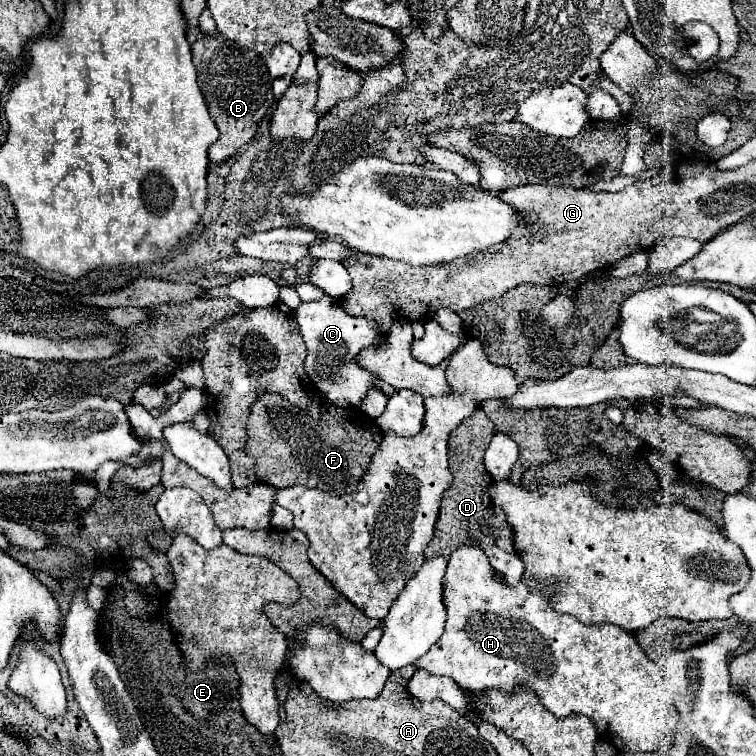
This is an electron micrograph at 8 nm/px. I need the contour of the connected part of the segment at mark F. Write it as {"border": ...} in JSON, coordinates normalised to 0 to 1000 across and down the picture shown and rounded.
{"border":[[[349,521],[333,537],[325,598],[339,608],[341,635],[362,646],[399,640],[442,656],[463,653],[505,587],[497,556],[484,556],[474,540],[426,534],[426,553],[413,556],[368,521]]]}

